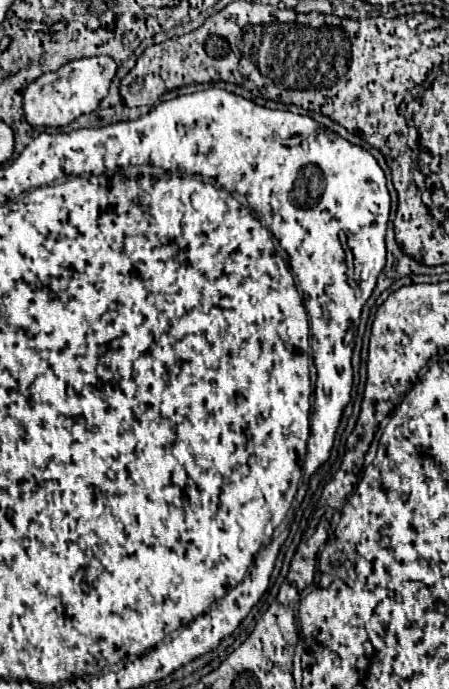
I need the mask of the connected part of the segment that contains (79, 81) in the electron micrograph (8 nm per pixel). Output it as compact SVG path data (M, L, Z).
M110 56L72 60L56 72L42 74L24 90L24 116L32 126L70 124L78 116L94 112L98 108L98 100L108 94L114 76L116 76L116 62Z

